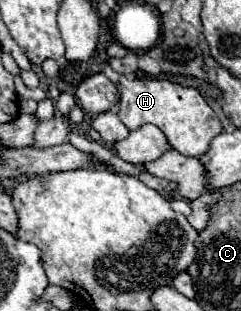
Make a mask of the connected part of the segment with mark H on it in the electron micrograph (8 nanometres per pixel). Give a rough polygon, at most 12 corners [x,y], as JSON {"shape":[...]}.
{"shape":[[121,75],[123,125],[207,153],[221,121],[193,87]]}

